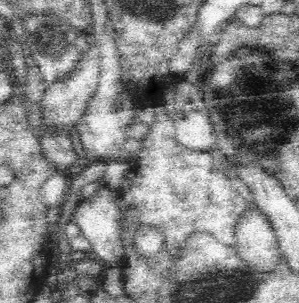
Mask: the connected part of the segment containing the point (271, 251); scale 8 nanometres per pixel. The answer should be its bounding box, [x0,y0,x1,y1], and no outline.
[236,212,282,272]

